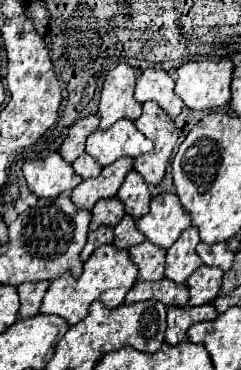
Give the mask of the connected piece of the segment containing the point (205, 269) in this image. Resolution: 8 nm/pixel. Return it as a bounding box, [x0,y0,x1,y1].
[187,264,223,306]

